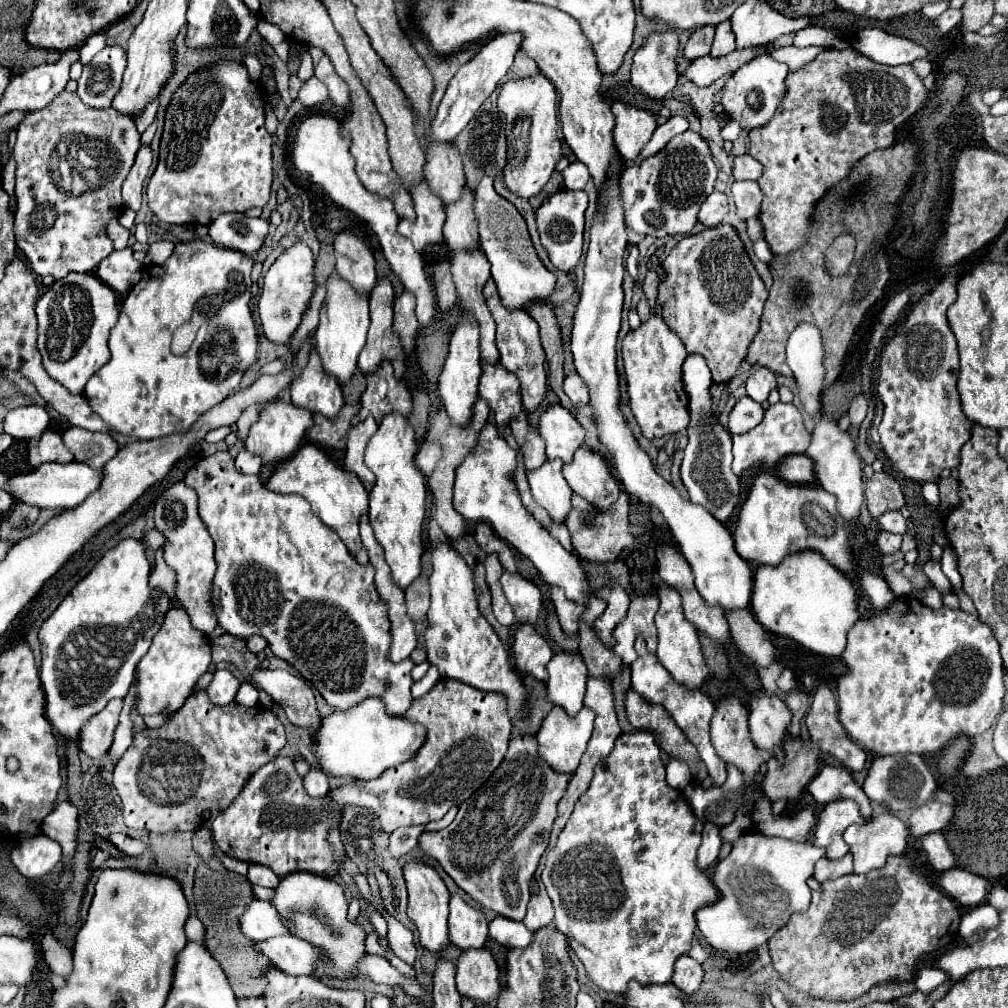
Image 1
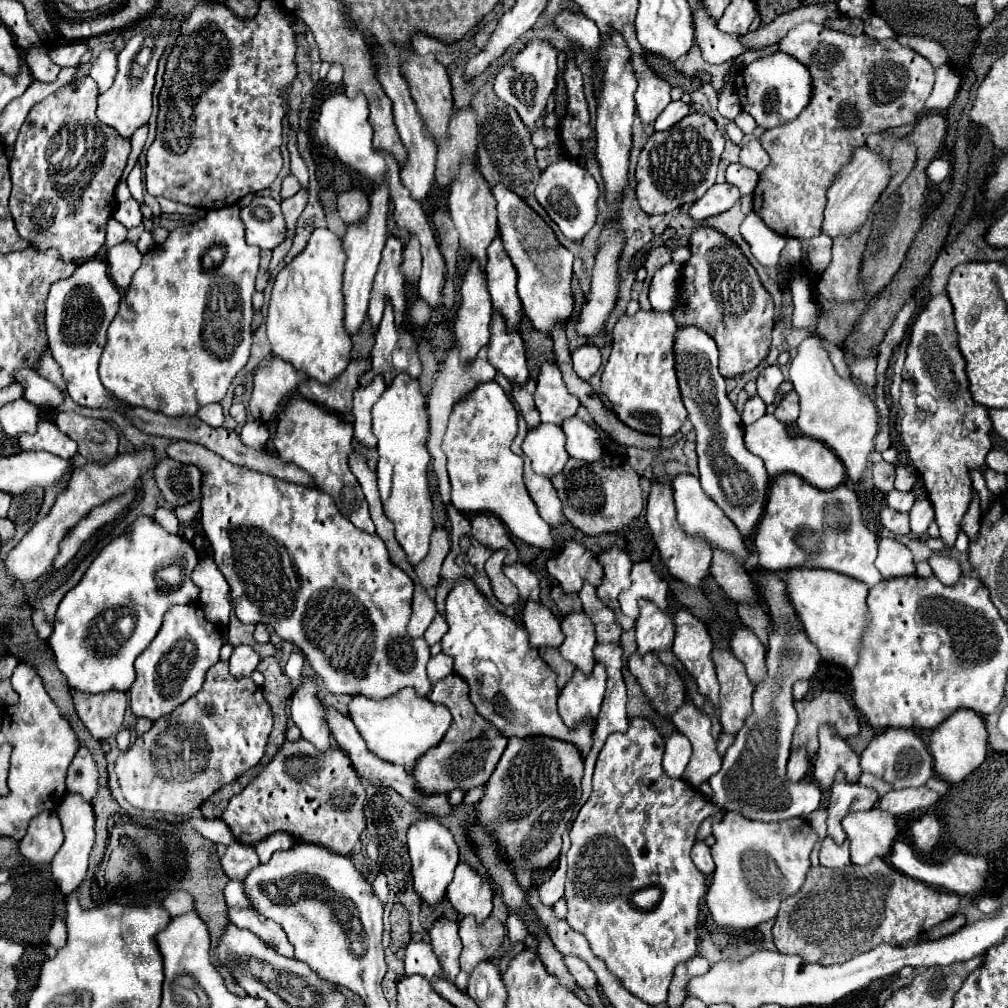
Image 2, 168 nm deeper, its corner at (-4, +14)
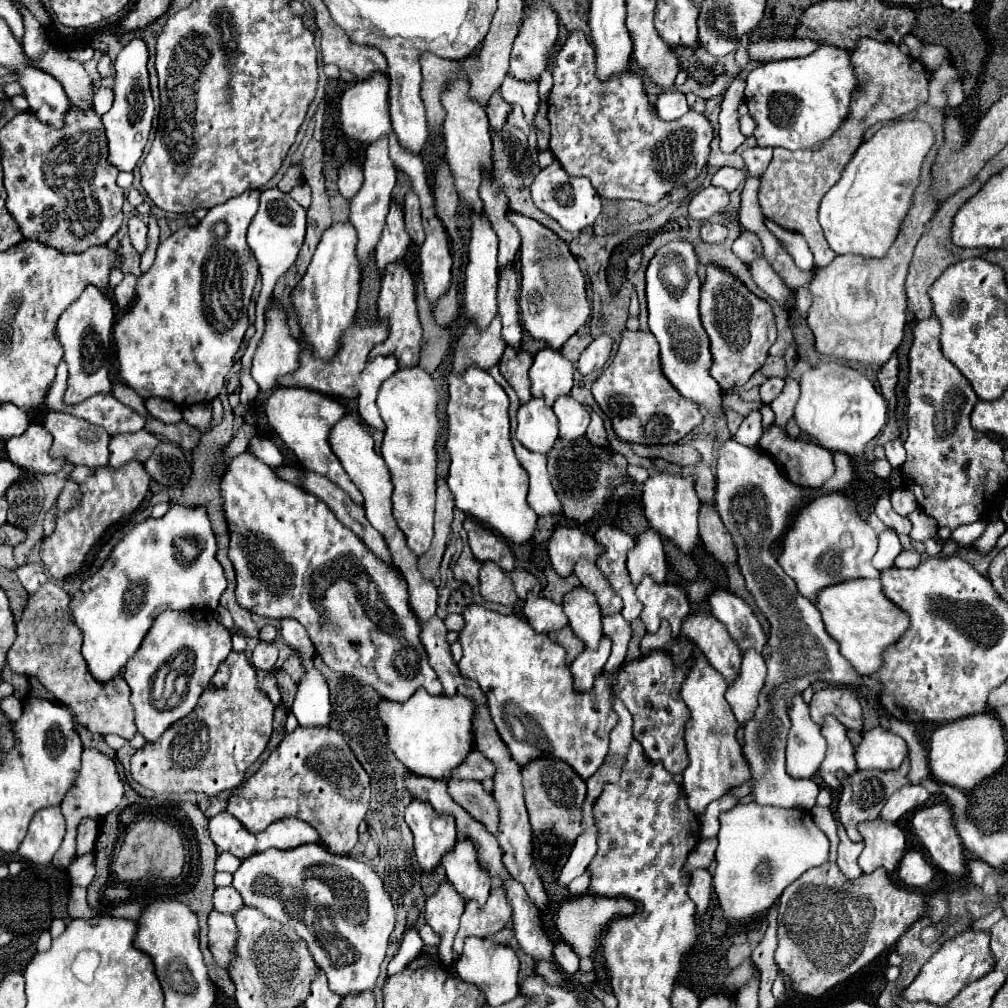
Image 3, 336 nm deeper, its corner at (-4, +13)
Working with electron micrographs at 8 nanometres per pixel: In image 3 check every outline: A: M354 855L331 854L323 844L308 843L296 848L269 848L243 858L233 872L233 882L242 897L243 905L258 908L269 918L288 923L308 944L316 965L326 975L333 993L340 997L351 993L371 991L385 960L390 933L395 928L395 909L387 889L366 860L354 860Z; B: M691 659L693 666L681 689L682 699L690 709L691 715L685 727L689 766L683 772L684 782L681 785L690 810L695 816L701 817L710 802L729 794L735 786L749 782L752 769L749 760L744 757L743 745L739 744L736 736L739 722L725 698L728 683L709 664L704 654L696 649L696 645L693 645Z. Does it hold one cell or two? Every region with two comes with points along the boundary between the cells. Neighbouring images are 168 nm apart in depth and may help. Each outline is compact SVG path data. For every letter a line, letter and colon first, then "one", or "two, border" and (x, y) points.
A: one
B: one

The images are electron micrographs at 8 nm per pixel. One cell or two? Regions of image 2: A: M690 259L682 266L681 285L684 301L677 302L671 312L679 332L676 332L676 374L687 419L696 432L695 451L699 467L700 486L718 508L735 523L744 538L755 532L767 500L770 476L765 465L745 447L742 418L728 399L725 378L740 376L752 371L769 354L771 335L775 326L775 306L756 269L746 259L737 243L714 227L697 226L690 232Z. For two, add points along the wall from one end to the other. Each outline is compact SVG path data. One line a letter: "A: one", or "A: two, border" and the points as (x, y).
A: two, border (679, 326), (696, 326), (714, 341), (718, 351), (718, 371), (725, 377)

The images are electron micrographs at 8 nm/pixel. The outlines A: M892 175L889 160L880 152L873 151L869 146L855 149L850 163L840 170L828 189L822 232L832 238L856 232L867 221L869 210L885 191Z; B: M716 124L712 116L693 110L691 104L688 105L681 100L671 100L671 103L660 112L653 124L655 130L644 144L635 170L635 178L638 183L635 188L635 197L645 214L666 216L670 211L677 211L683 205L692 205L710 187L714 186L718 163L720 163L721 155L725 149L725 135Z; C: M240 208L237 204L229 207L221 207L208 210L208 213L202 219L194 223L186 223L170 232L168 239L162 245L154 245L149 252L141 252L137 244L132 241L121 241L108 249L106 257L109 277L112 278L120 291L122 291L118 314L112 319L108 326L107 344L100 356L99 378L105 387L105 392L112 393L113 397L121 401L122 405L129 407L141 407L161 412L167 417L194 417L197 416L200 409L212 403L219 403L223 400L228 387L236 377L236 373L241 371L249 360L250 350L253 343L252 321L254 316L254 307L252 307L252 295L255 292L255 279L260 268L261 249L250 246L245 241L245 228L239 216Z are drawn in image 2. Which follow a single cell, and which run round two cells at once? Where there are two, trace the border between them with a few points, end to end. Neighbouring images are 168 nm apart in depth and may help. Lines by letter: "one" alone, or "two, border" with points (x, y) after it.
A: one
B: two, border (692, 109), (670, 127), (654, 131)
C: two, border (144, 253), (139, 267), (131, 277), (129, 285), (122, 291)

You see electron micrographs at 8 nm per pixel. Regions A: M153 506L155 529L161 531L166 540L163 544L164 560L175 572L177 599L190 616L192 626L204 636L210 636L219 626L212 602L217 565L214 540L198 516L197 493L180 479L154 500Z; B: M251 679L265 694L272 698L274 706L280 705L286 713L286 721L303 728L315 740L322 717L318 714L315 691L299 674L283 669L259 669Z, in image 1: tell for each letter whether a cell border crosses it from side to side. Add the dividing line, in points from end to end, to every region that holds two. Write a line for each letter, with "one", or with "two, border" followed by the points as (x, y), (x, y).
A: one
B: one

